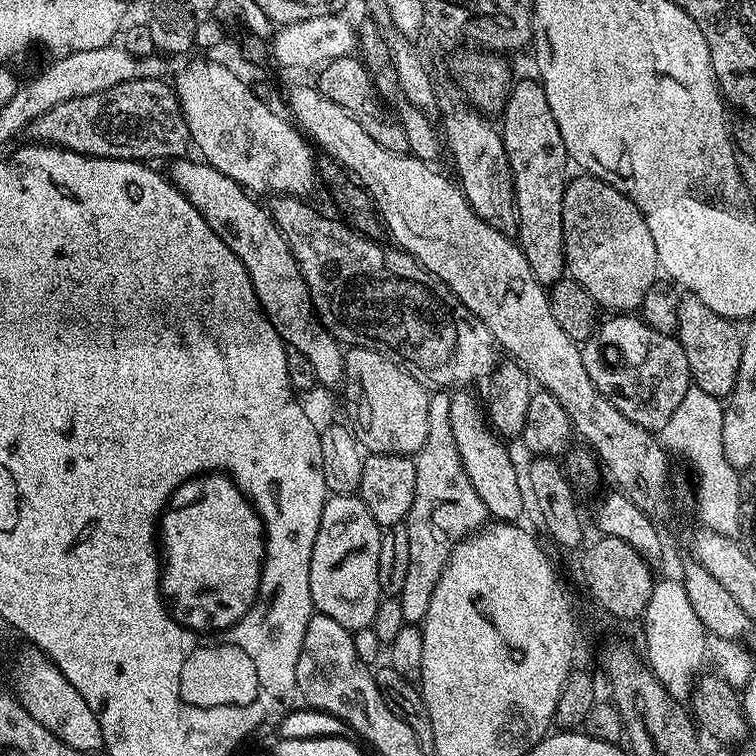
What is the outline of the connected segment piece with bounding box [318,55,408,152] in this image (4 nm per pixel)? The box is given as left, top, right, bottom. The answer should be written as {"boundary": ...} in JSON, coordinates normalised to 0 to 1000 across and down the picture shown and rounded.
{"boundary":[[[470,73],[454,74],[452,77],[437,82],[430,90],[422,91],[421,115],[437,135],[447,135],[463,149],[474,161],[479,161],[479,172],[500,188],[500,193],[511,193],[511,198],[522,201],[540,201],[540,179],[537,172],[524,157],[522,152],[508,149],[509,139],[505,136],[505,128],[497,119],[497,110],[492,107],[492,95],[480,85],[480,78],[471,79]]]}

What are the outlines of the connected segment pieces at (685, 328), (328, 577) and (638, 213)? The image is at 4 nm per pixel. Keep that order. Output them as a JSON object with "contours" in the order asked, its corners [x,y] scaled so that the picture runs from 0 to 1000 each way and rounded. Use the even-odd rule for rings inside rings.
{"contours":[[[[914,389],[899,393],[897,405],[897,431],[894,444],[899,451],[902,463],[907,463],[907,479],[913,484],[915,508],[934,516],[934,521],[962,526],[968,522],[976,484],[981,474],[981,444],[975,430],[962,423],[955,415],[944,415],[934,399]]],[[[435,655],[434,663],[429,665],[429,673],[426,675],[426,690],[421,690],[421,712],[415,712],[415,733],[410,733],[410,791],[413,792],[414,806],[422,813],[431,817],[442,817],[442,823],[447,823],[447,828],[460,832],[464,837],[472,836],[475,831],[489,831],[492,828],[495,812],[500,807],[505,792],[505,784],[500,775],[500,728],[503,726],[504,708],[505,700],[503,693],[495,690],[495,680],[489,680],[489,675],[484,675],[484,664],[479,664],[475,655]]],[[[762,230],[753,237],[751,243],[746,249],[746,261],[743,262],[743,310],[746,311],[746,353],[750,364],[758,370],[763,370],[774,384],[780,389],[780,394],[786,394],[786,399],[795,409],[806,407],[803,411],[810,415],[836,415],[845,409],[849,394],[854,394],[854,384],[860,384],[860,378],[865,378],[865,373],[870,368],[873,360],[873,348],[870,347],[870,331],[865,331],[865,315],[860,311],[860,299],[854,299],[854,288],[849,283],[849,278],[844,278],[844,272],[839,272],[839,267],[833,267],[833,262],[828,262],[828,257],[823,257],[817,251],[812,251],[812,246],[807,246],[802,241],[796,241],[788,233],[776,230]]]]}

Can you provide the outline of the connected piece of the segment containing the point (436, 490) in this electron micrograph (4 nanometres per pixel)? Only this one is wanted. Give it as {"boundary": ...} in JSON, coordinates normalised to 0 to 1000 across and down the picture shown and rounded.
{"boundary":[[[577,516],[570,520],[563,585],[548,603],[548,664],[542,669],[537,689],[537,706],[542,706],[542,750],[526,790],[536,825],[554,827],[560,821],[563,807],[569,807],[574,775],[579,775],[579,765],[585,765],[585,754],[595,733],[616,710],[642,697],[648,683],[644,669],[634,659],[632,649],[627,648],[611,616],[599,565],[595,563],[597,526],[598,519],[593,516]]]}

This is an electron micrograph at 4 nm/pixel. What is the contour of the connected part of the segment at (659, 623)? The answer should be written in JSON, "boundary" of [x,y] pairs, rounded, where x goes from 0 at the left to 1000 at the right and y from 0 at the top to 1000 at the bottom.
{"boundary":[[[896,763],[872,766],[862,776],[861,794],[849,820],[854,849],[852,868],[857,882],[889,923],[898,931],[911,930],[934,868],[937,835],[919,811],[903,769]]]}

